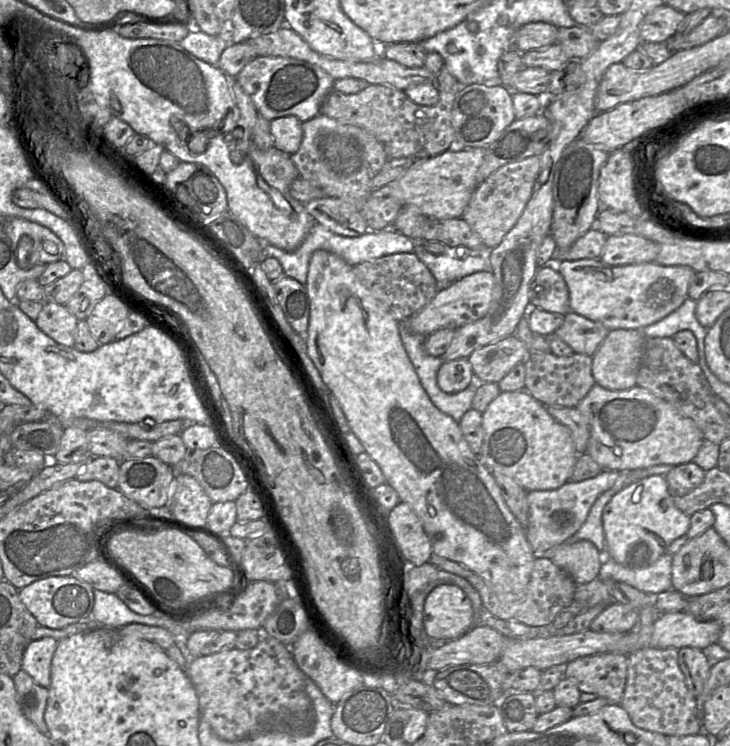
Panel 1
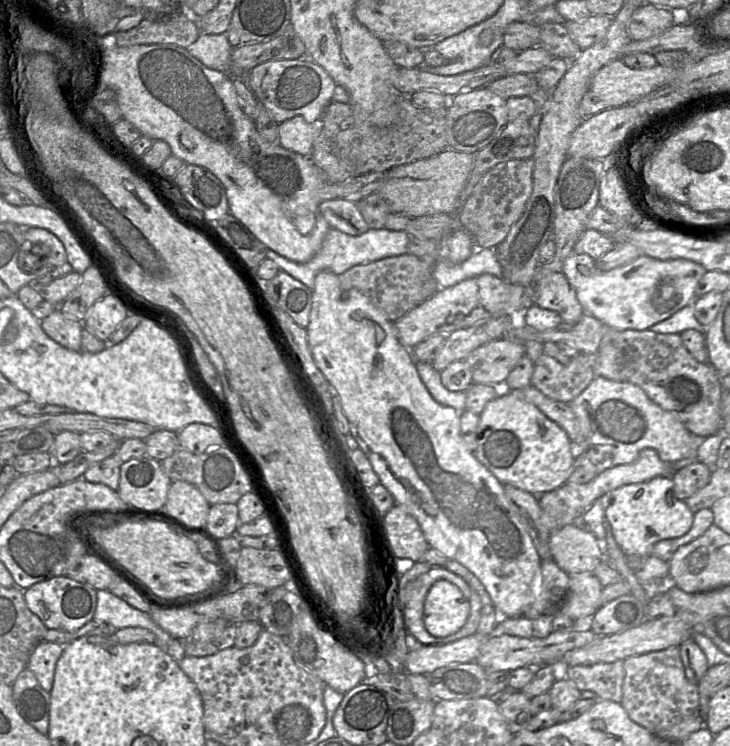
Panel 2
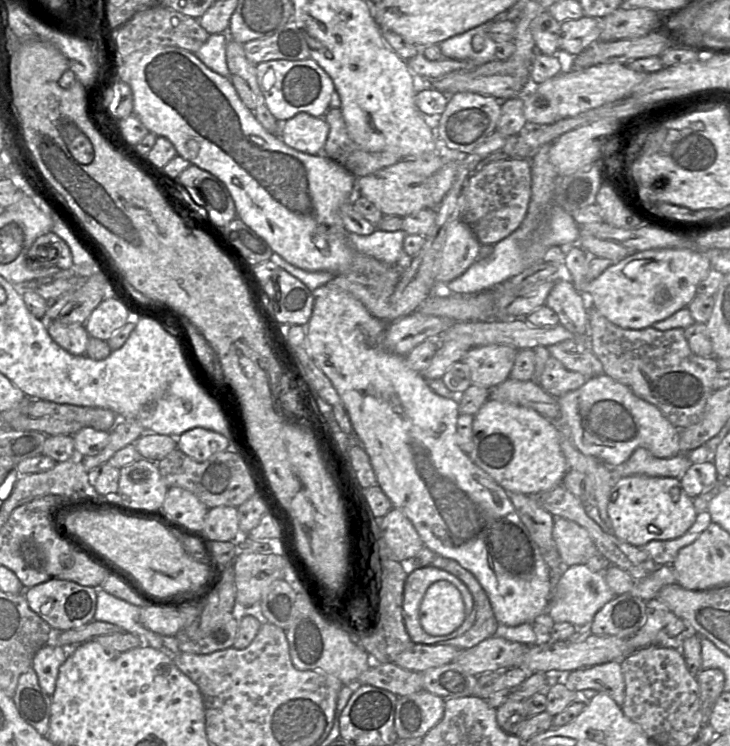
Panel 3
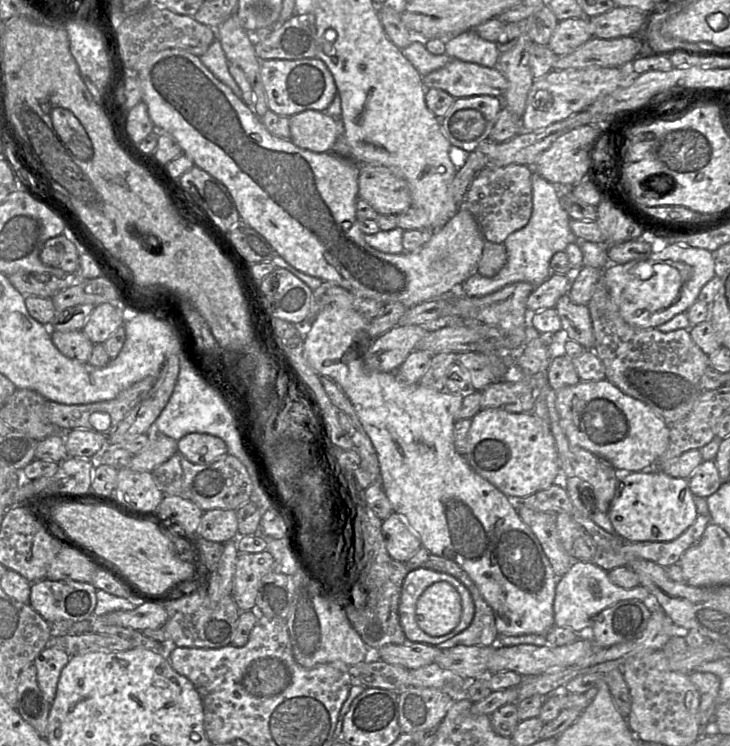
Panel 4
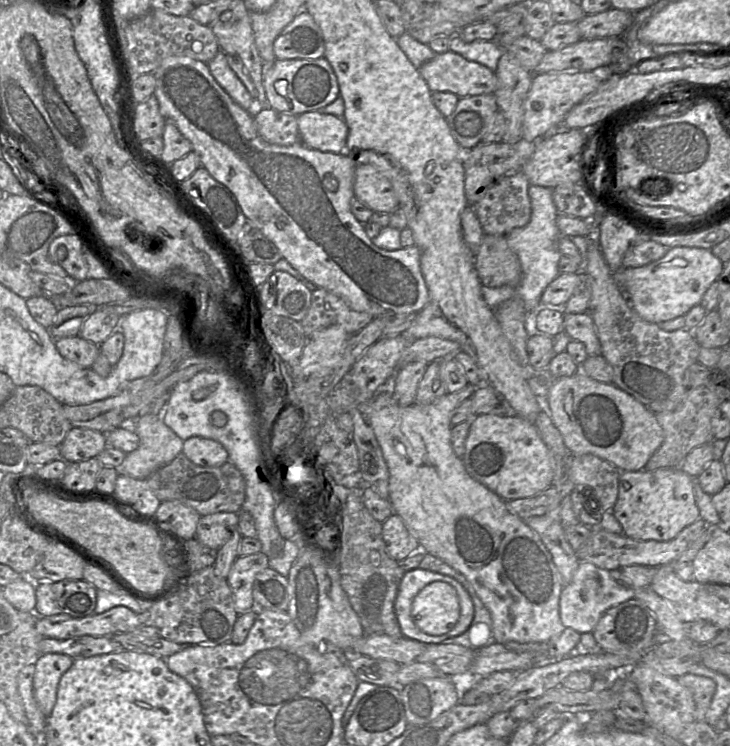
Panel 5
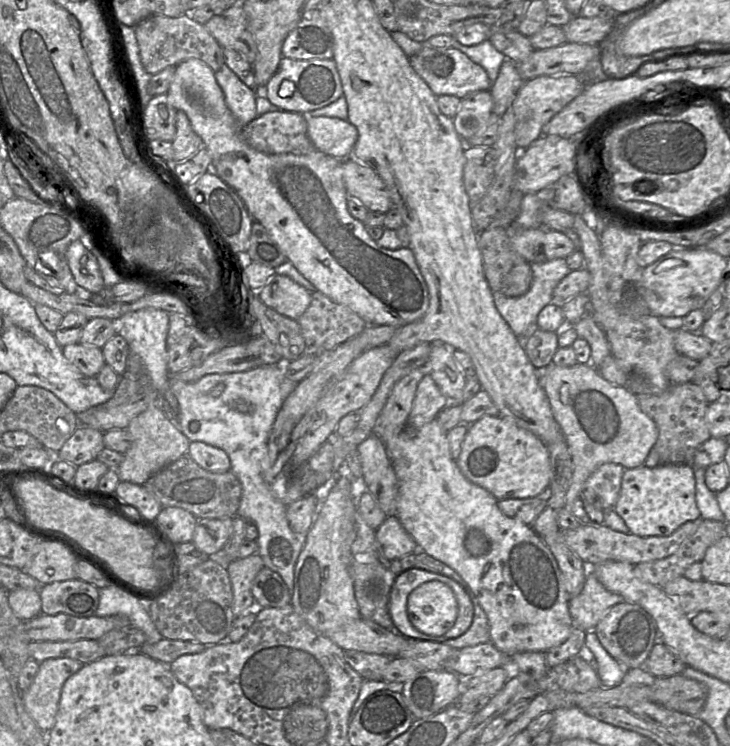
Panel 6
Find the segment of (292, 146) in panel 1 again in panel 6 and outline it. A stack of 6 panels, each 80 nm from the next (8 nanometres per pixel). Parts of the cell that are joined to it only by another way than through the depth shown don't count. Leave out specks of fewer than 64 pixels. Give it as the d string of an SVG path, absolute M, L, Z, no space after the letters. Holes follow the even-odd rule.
M329 116L308 117L307 133L316 150L339 160L353 159L358 130L347 120Z

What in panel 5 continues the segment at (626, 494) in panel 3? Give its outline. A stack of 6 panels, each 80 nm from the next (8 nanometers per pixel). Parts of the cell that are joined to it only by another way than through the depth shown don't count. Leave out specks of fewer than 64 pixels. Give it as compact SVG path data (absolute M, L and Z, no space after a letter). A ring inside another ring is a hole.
M678 467L656 470L620 471L619 488L612 513L621 524L623 534L635 540L669 541L675 538L685 527L700 518L693 491L693 479Z

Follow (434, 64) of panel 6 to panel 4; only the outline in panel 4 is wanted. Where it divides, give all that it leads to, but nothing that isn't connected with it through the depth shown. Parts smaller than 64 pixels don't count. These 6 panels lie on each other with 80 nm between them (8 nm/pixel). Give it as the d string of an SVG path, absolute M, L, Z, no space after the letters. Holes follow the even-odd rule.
M452 59L446 66L424 76L423 81L426 89L435 88L443 90L455 99L481 95L502 98L508 87L507 79L497 68L486 68L458 59Z

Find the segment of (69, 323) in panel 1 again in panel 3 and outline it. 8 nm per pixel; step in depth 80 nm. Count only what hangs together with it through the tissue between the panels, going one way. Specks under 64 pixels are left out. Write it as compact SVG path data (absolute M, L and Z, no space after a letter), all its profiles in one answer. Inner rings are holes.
M54 320L47 328L53 341L73 355L85 355L89 335L84 324L62 324Z

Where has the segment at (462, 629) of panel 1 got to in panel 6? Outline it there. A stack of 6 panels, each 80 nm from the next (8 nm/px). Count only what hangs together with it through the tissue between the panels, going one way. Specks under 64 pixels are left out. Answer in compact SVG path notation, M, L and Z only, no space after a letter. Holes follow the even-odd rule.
M432 580L410 593L407 613L418 631L430 636L442 636L454 625L458 606L452 589L443 582Z

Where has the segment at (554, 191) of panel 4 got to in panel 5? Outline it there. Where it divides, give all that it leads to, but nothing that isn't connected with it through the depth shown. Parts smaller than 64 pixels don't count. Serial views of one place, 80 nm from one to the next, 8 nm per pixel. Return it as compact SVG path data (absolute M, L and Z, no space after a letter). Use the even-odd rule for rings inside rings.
M530 185L528 194L531 201L530 221L525 226L515 228L506 235L508 246L520 260L522 279L516 287L509 285L501 287L482 286L483 298L492 309L496 309L513 296L519 296L523 299L528 313L538 310L541 307L542 293L560 274L558 262L562 254L558 249L558 242L562 234L556 224L559 212L553 201L553 189Z

